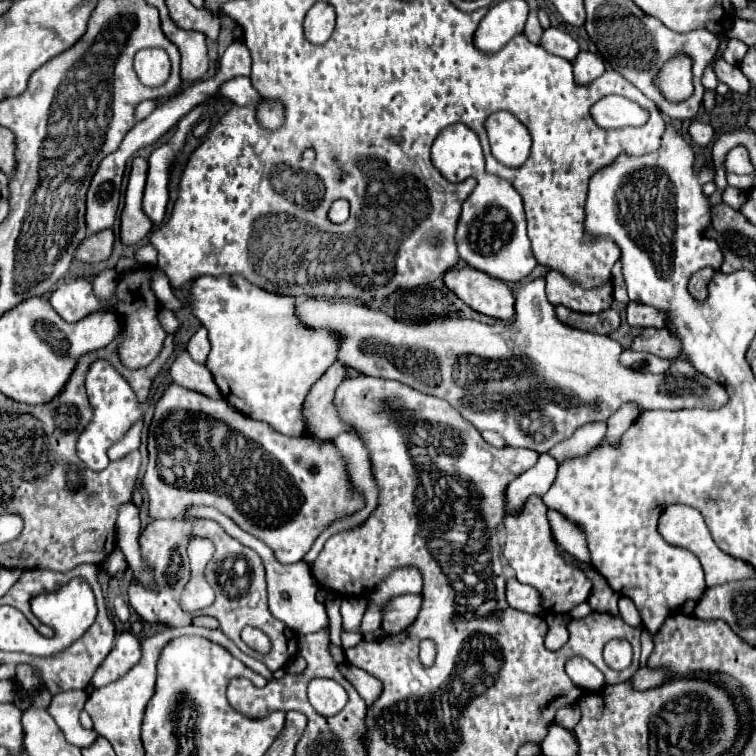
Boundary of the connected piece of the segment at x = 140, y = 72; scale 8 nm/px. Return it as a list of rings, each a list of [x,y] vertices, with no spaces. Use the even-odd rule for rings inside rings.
[[[141,49],[135,57],[135,71],[143,85],[161,87],[171,75],[171,61],[163,49]]]

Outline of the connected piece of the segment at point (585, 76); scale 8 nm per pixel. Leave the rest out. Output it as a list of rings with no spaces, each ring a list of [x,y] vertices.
[[[579,51],[579,55],[571,61],[573,63],[573,73],[575,73],[575,81],[579,85],[591,83],[595,77],[599,77],[605,71],[605,63],[601,57],[597,57],[595,53],[589,51]]]

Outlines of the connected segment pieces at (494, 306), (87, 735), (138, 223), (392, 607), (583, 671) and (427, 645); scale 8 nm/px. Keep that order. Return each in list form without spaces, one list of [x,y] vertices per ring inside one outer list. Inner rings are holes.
[[[455,267],[443,275],[443,283],[459,295],[459,299],[473,311],[511,321],[515,315],[515,299],[511,289],[491,275],[473,267]]]
[[[69,691],[69,693],[53,695],[53,701],[49,705],[49,713],[61,727],[65,739],[77,747],[91,745],[97,739],[97,733],[85,731],[79,723],[79,713],[85,701],[87,701],[85,691]]]
[[[135,157],[133,165],[131,165],[127,193],[125,193],[125,207],[121,213],[119,237],[121,237],[121,245],[125,245],[125,247],[141,241],[153,227],[153,223],[149,221],[149,217],[141,209],[145,177],[147,177],[147,161],[141,157]]]
[[[399,595],[391,599],[383,609],[381,627],[387,635],[399,633],[403,627],[411,625],[419,613],[421,595]]]
[[[573,657],[567,661],[565,665],[565,673],[569,675],[569,679],[585,691],[597,691],[603,687],[603,673],[587,659],[583,657]]]
[[[423,641],[423,645],[420,645],[419,659],[425,665],[433,663],[433,659],[435,659],[435,645],[433,645],[433,641]]]

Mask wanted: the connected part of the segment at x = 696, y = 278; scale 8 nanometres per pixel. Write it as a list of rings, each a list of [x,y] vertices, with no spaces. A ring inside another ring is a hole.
[[[705,267],[705,269],[699,269],[697,273],[691,275],[688,284],[688,291],[693,297],[695,297],[695,299],[699,301],[706,299],[708,294],[707,283],[709,283],[709,279],[713,277],[713,273],[715,273],[715,269]]]

